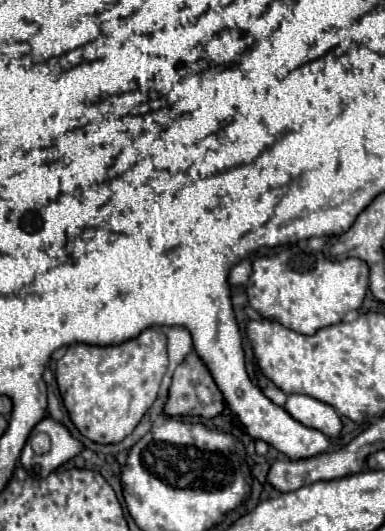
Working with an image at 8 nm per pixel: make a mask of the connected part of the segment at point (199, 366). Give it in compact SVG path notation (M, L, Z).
M196 352L176 368L172 376L170 396L164 412L170 416L204 416L214 418L224 408L224 398L214 384L208 368Z

